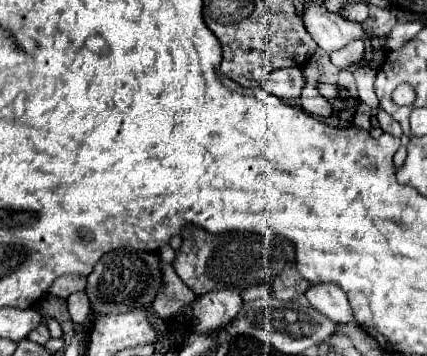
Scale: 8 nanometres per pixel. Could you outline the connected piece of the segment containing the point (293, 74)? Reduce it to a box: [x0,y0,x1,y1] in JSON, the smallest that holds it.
[263,66,305,100]

